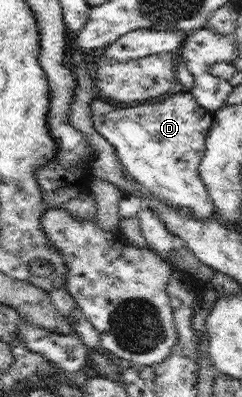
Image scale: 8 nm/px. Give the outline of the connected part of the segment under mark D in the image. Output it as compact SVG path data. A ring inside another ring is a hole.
M191 92L136 106L115 106L97 96L90 108L94 128L114 146L122 166L144 190L151 190L161 202L177 208L179 214L193 214L197 220L207 220L216 214L199 173L213 113L200 106Z

